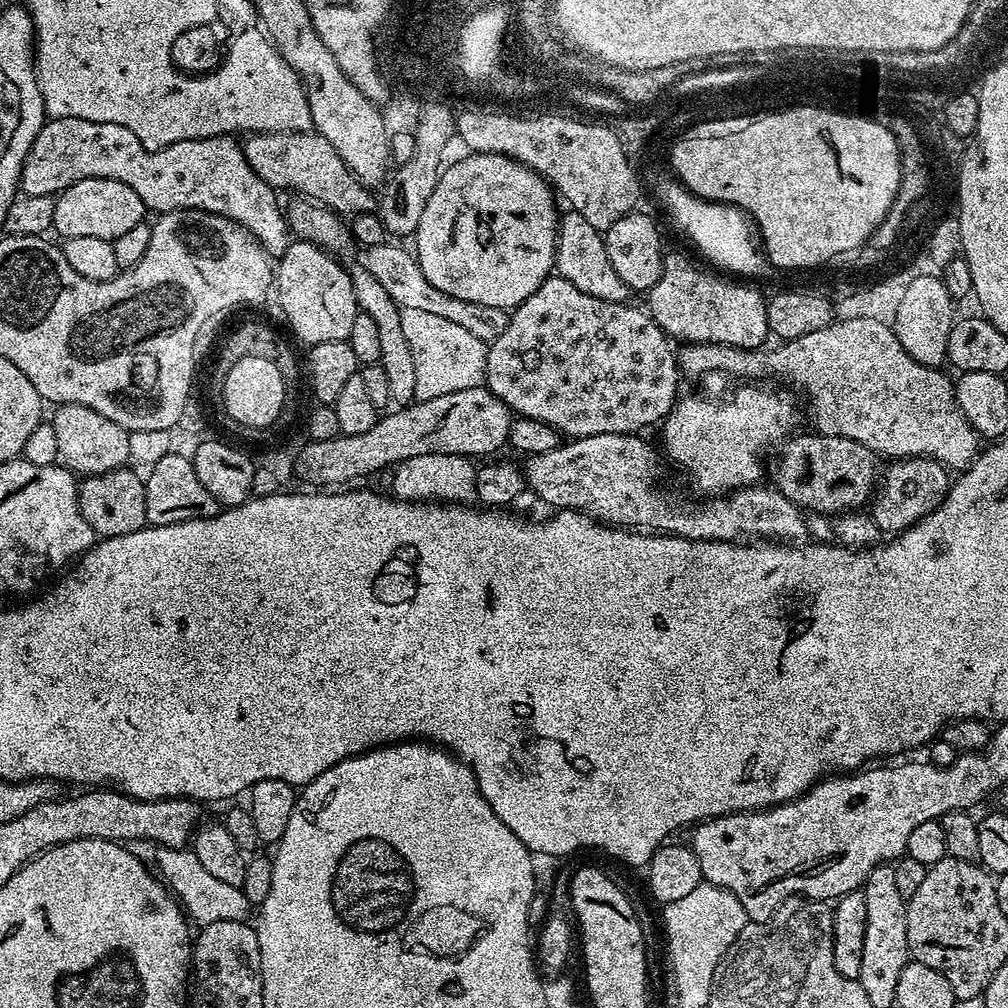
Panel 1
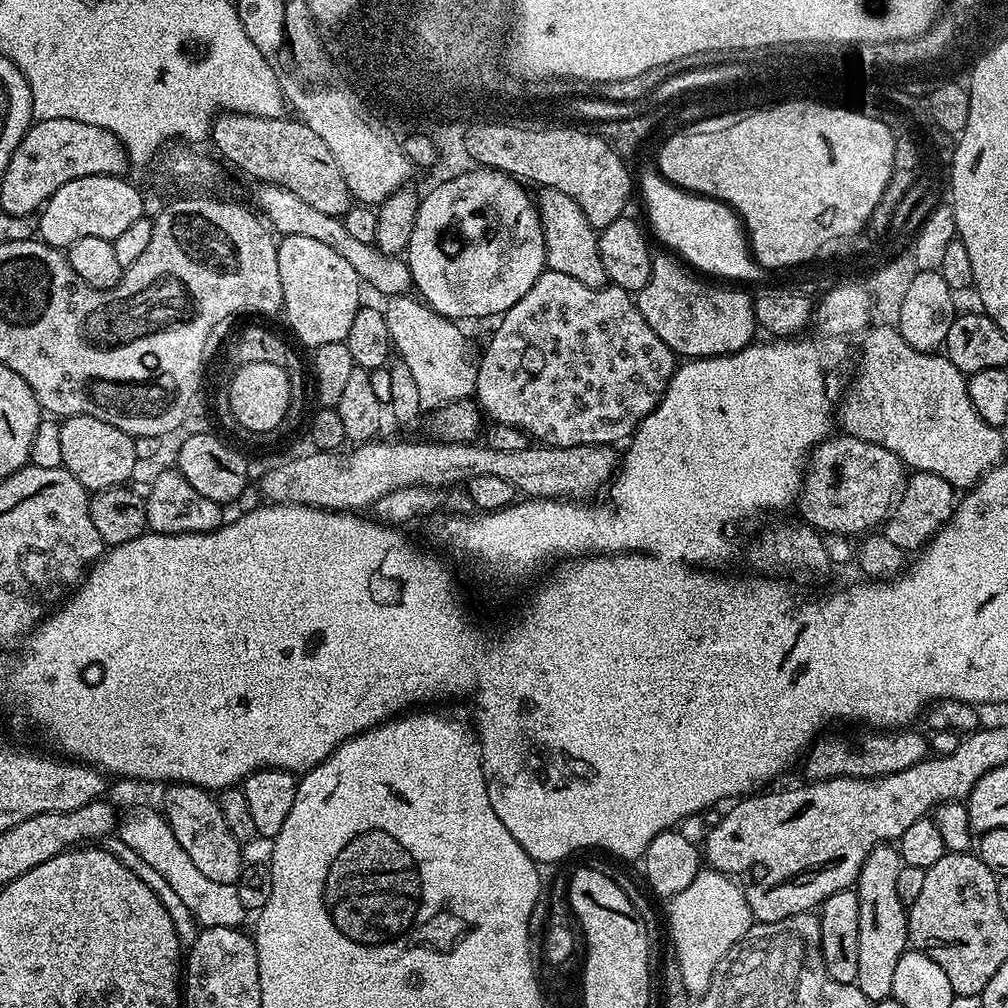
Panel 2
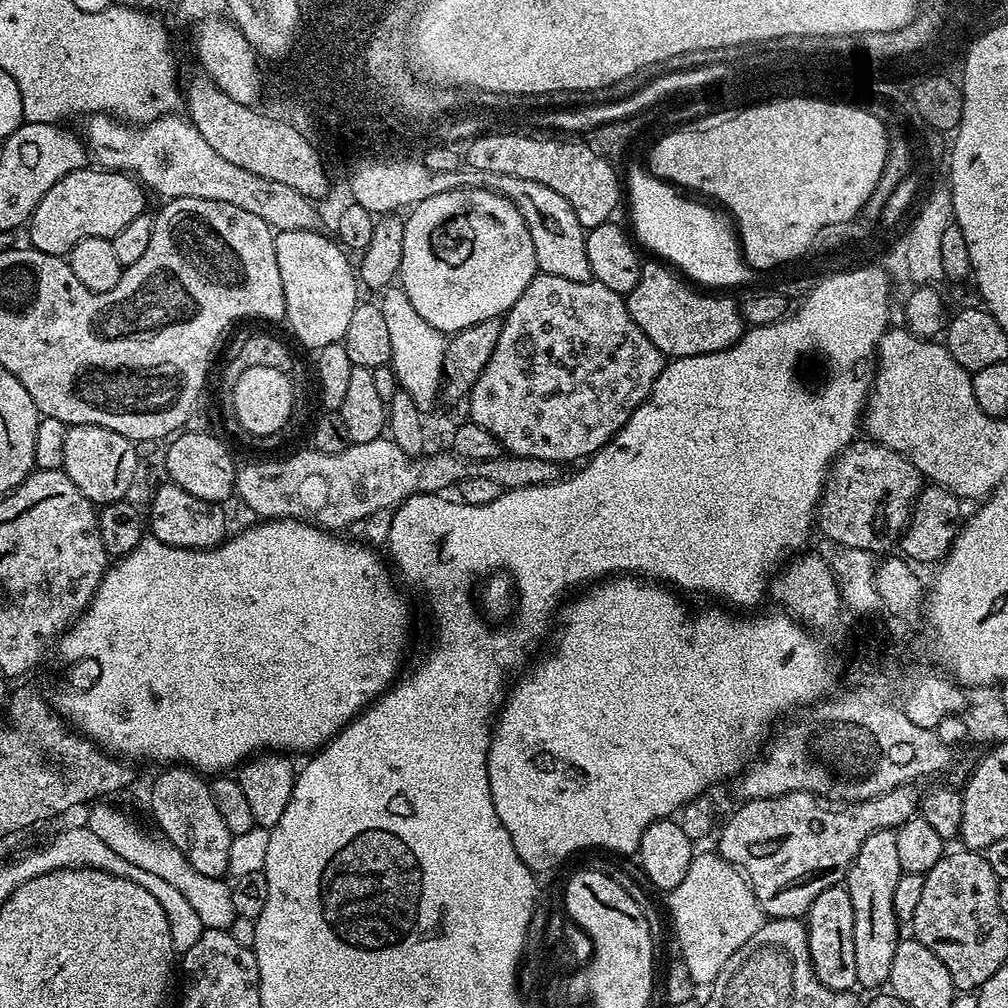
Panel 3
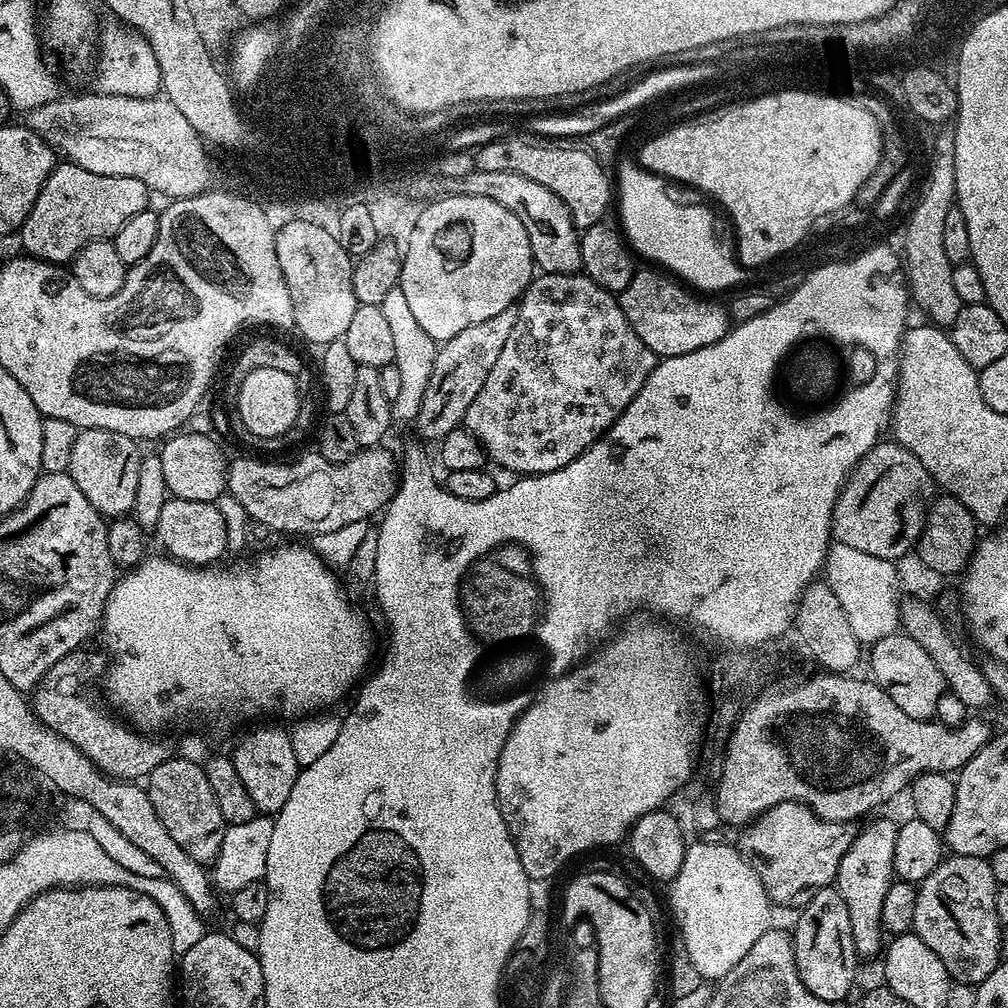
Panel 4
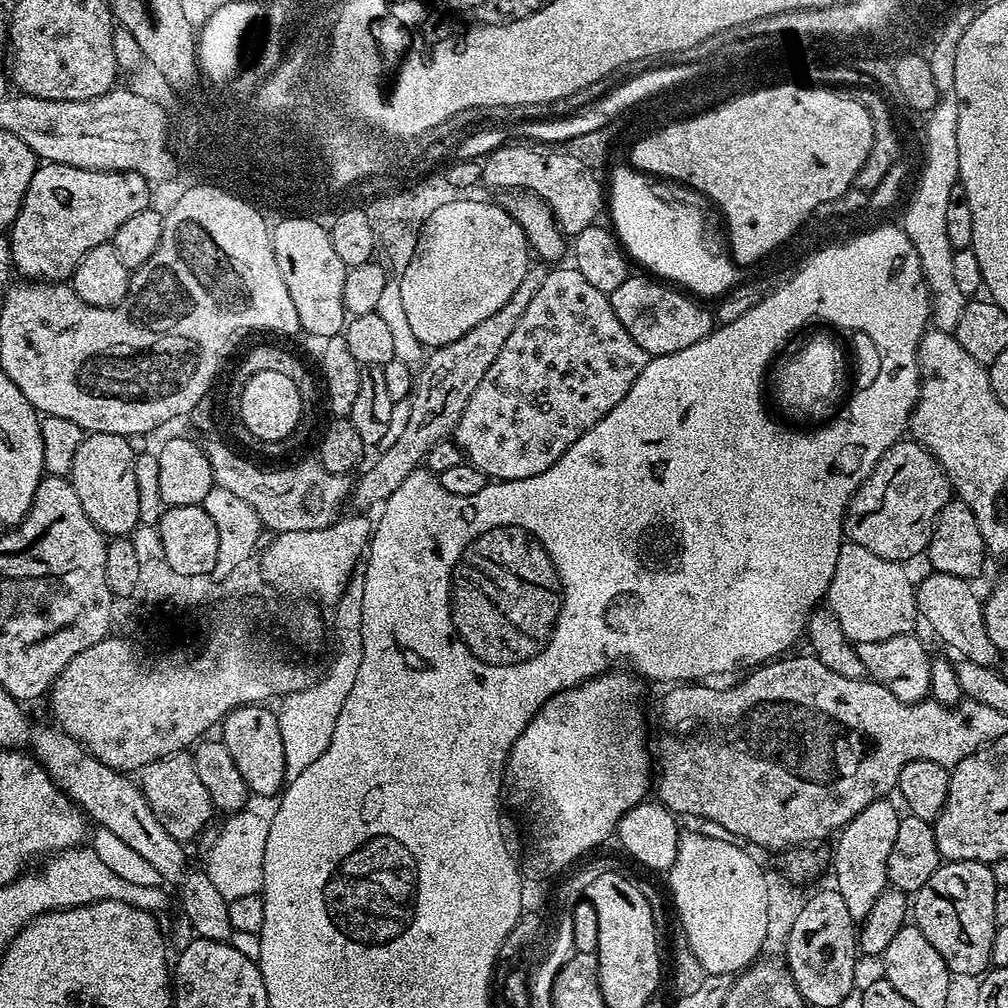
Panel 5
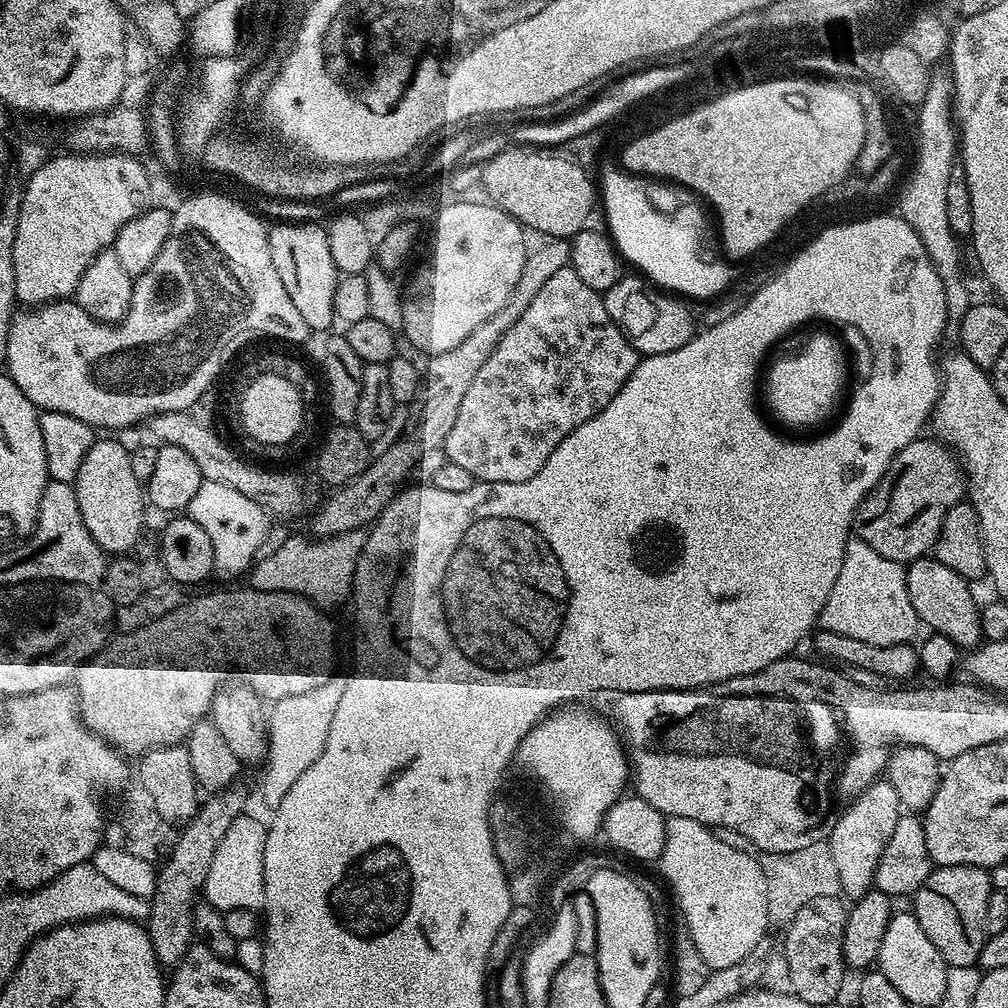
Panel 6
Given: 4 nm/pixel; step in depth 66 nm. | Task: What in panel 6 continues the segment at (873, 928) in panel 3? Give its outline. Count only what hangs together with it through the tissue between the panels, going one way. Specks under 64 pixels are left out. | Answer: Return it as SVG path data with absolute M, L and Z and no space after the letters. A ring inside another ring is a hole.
M884 778L865 788L845 808L848 809L840 817L835 817L827 844L838 869L841 893L849 901L855 902L867 892L873 891L878 858L882 858L882 850L886 850L886 842L890 842L890 834L894 834L894 826L898 826L902 809L898 794L894 794L894 786L890 786Z

